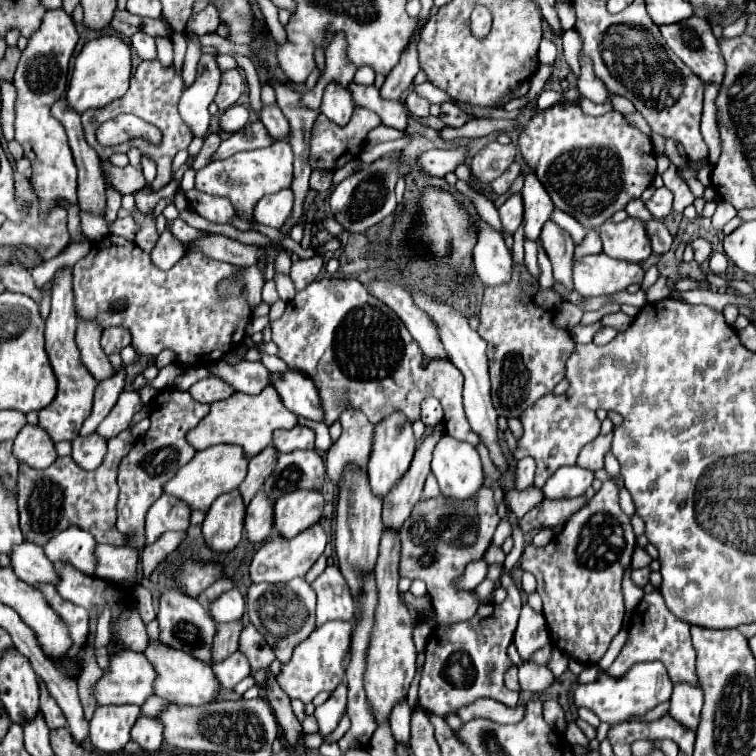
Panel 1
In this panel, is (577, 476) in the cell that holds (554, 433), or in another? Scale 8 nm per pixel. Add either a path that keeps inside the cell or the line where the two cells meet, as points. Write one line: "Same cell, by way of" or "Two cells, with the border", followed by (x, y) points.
Two cells, with the border (542, 488), (558, 469), (577, 464)

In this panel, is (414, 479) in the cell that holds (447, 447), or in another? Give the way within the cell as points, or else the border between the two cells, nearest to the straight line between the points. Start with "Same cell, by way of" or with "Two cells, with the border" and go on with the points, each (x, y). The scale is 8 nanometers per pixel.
Two cells, with the border (431, 472), (431, 462), (433, 459), (434, 449), (436, 448), (438, 441), (440, 441), (440, 439), (446, 433)

